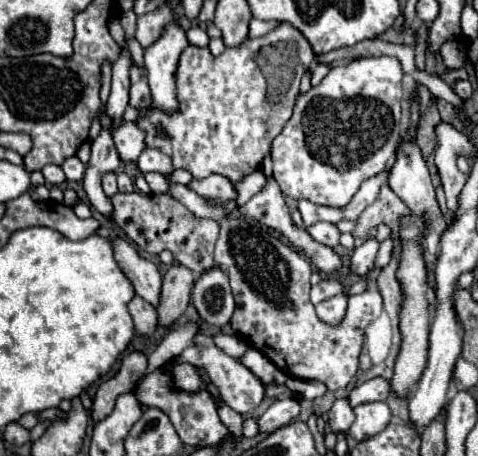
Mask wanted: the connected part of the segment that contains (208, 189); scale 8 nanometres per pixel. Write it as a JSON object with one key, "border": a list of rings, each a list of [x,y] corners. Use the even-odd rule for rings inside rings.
{"border":[[[209,175],[205,179],[193,179],[189,187],[197,191],[199,195],[207,197],[209,201],[217,201],[217,203],[227,203],[229,199],[237,197],[231,181],[225,179],[223,175]]]}

